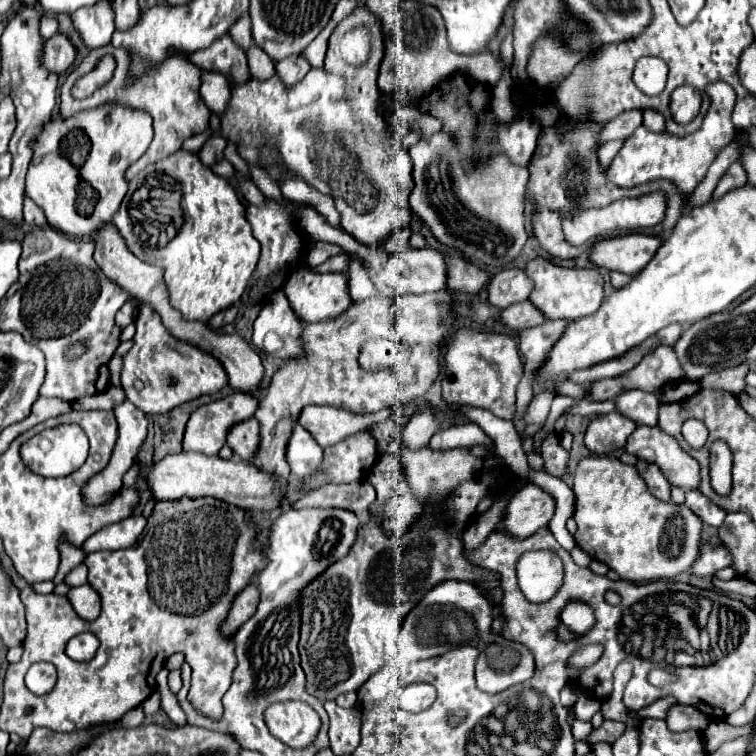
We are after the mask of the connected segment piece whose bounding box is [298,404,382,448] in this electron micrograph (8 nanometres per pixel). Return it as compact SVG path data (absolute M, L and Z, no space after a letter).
M310 404L302 408L298 424L306 428L322 448L326 448L350 436L352 432L366 430L370 424L376 424L380 420L382 420L380 412L374 412L368 416L356 416L336 406Z

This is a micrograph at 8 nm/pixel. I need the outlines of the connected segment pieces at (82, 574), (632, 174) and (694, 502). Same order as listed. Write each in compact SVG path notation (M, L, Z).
M81 563L76 566L68 575L65 577L64 582L70 587L77 587L87 582L88 570L85 564Z
M714 82L706 86L706 94L710 96L710 108L700 130L696 130L688 138L676 138L668 136L666 132L652 132L644 126L636 128L634 134L624 142L620 152L614 156L610 168L606 170L606 178L618 188L634 188L652 180L670 180L684 196L690 194L696 184L706 176L716 154L736 136L736 128L730 120L730 114L736 104L736 92L724 82Z
M690 490L686 492L686 506L704 522L704 524L710 524L714 528L718 528L724 518L726 518L726 512L722 508L718 508L716 504L712 504L700 490Z

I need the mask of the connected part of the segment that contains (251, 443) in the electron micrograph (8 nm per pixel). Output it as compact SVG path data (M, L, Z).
M248 418L248 420L242 420L242 422L234 424L226 434L226 444L242 460L250 460L256 452L256 444L258 444L256 418Z

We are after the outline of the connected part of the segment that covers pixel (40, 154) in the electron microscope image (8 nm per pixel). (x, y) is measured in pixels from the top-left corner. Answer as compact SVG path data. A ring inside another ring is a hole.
M108 102L76 112L70 118L56 116L44 124L32 144L32 164L26 174L26 196L46 214L50 226L76 238L86 238L98 226L112 220L128 190L124 172L152 142L152 116L146 110ZM82 190L82 208L76 208Z

